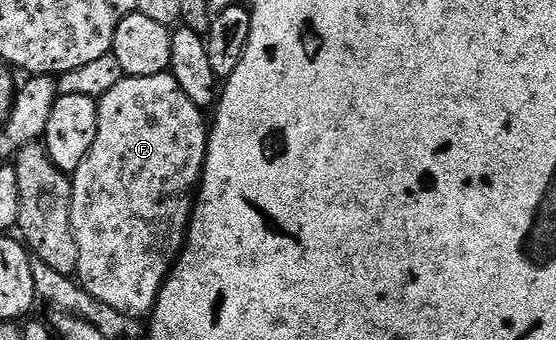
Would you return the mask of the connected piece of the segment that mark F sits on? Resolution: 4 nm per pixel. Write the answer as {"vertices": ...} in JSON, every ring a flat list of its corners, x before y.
{"vertices":[[157,74,143,78,123,77,108,93,98,99,98,131,96,140,88,152,88,156,80,164,80,168,72,175,74,195,72,196,72,228,76,236,76,244,80,248,77,281,83,290,87,290,96,300,104,300,104,304,116,308,131,316,149,316,154,313,154,305,162,291,162,285,170,277,183,246,186,245,186,235,190,229,190,215,196,205,196,191,199,189,202,175,206,169,206,143,208,141,208,118,204,115,203,107,192,104,180,88,173,74]]}

